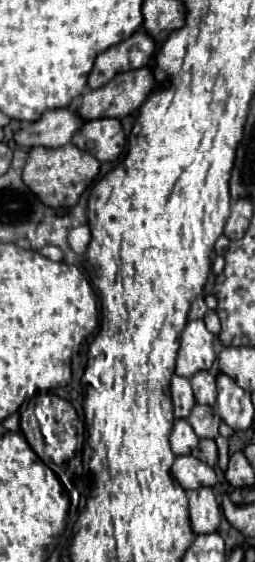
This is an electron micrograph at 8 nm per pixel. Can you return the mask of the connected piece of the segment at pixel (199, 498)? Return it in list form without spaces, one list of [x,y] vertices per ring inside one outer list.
[[[197,488],[187,492],[189,498],[189,520],[195,534],[215,532],[221,522],[221,512],[215,502],[211,488]]]

